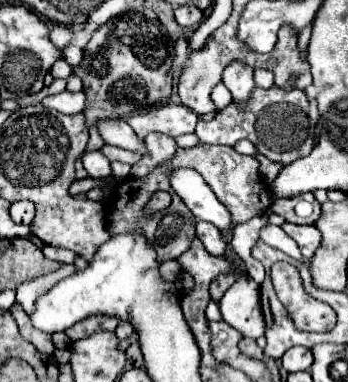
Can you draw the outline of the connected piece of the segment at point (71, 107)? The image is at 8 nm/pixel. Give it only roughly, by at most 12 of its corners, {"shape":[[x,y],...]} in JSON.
{"shape":[[58,92],[42,100],[64,114],[84,110],[84,92]]}

